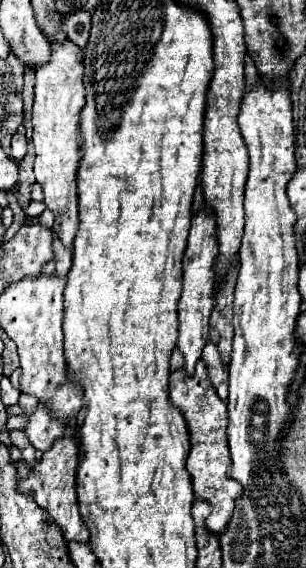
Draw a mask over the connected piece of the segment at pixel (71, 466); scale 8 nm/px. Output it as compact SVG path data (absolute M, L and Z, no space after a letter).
M67 423L65 435L59 437L51 449L47 449L41 457L41 461L37 461L37 465L33 467L31 475L23 481L17 483L17 487L27 487L27 493L31 493L37 501L39 507L43 507L47 511L49 521L57 523L63 531L65 541L79 541L79 543L87 543L89 541L89 529L81 519L79 513L79 505L77 505L77 485L75 485L75 477L77 477L77 461L79 461L79 447L77 447L77 435L73 425Z

